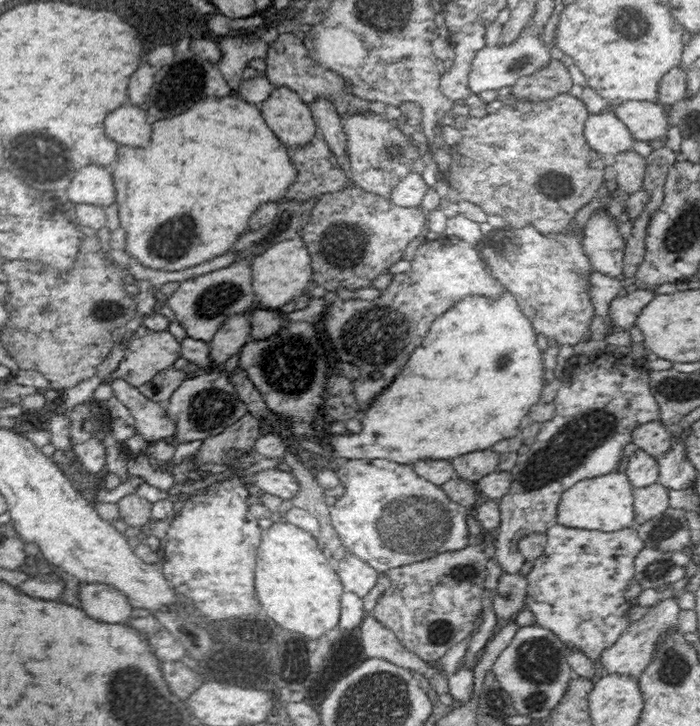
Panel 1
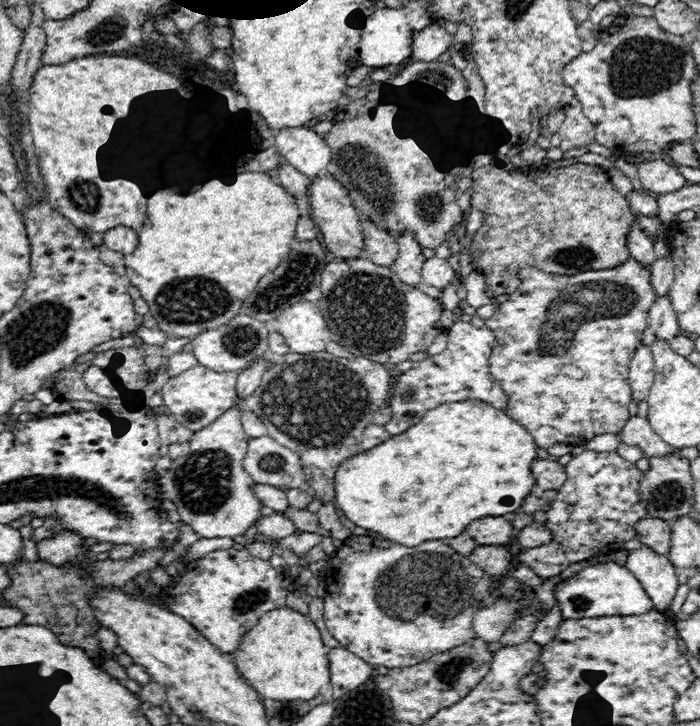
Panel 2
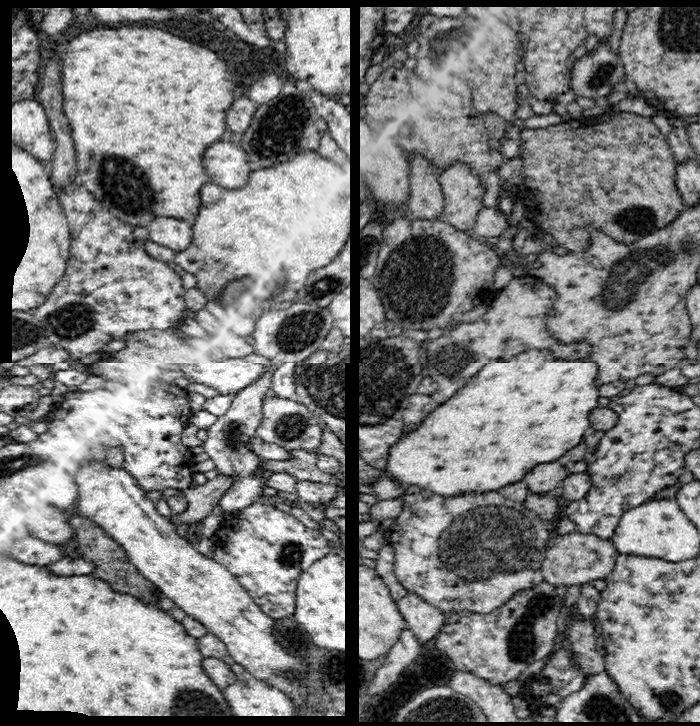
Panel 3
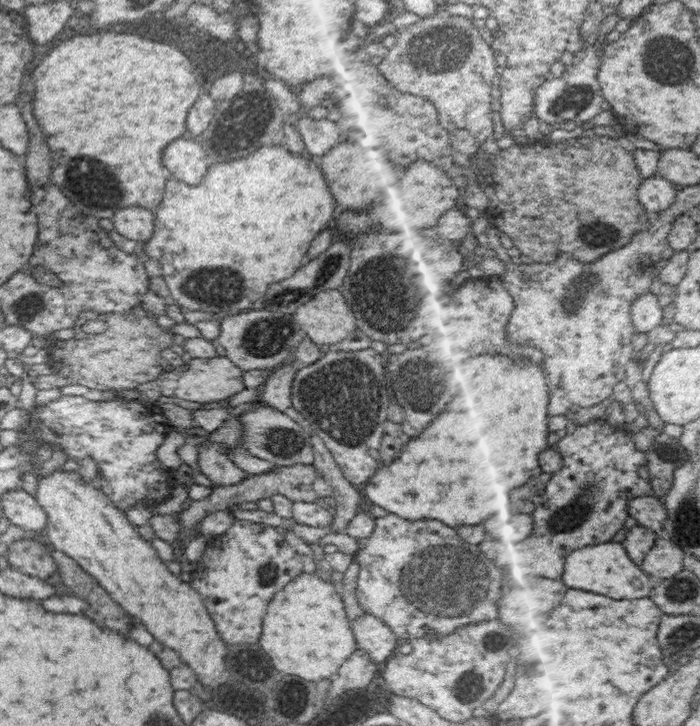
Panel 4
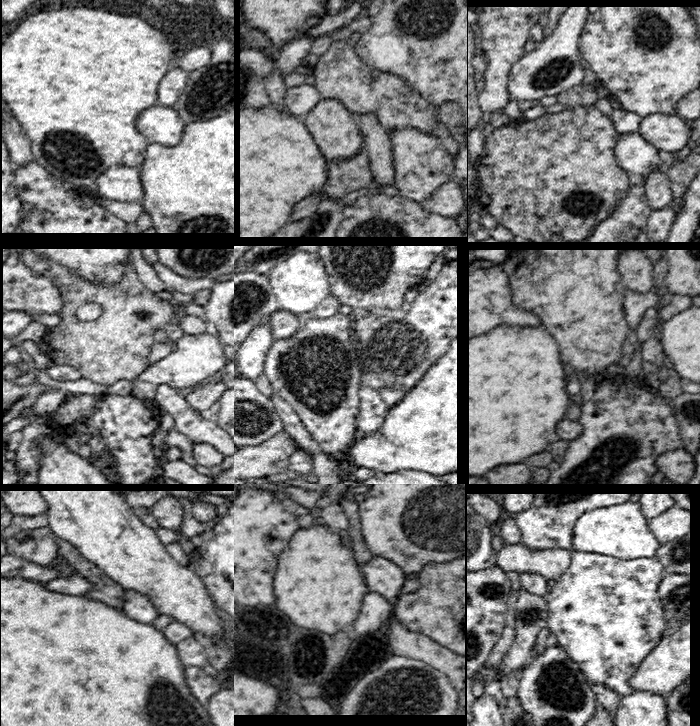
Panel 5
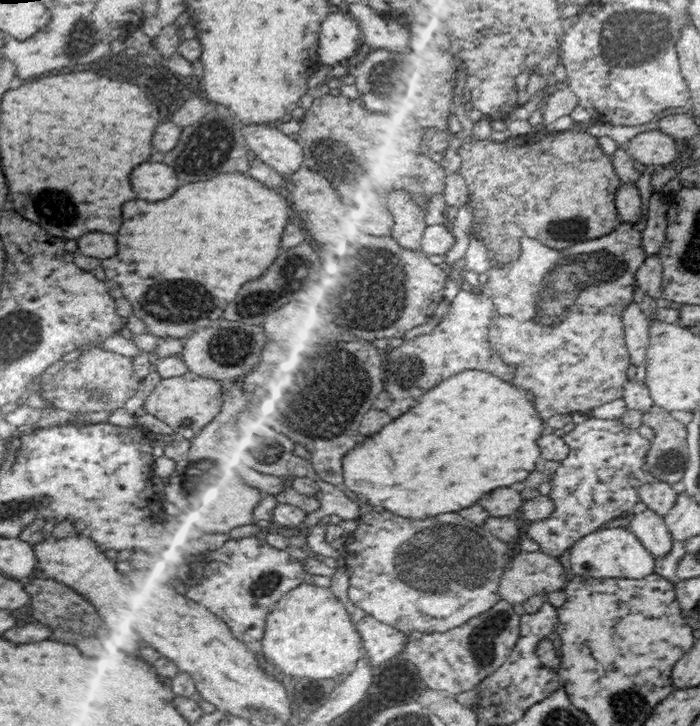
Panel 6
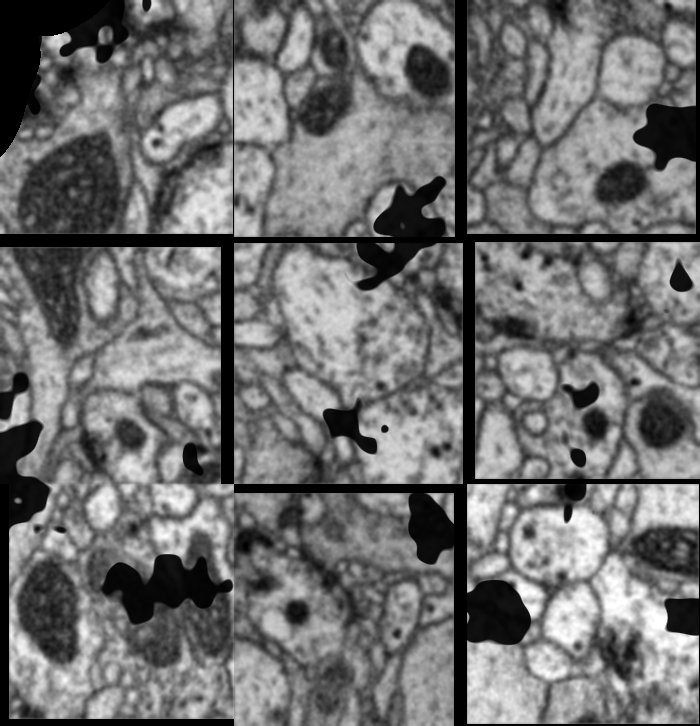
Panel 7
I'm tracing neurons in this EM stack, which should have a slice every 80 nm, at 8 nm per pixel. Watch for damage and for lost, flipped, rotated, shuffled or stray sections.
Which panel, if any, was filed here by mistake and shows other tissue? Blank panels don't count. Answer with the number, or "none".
7

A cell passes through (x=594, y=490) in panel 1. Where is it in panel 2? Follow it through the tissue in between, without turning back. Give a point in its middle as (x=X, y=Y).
(x=606, y=589)

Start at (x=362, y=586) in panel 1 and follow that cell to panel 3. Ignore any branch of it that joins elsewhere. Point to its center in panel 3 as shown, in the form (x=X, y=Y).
(x=425, y=621)

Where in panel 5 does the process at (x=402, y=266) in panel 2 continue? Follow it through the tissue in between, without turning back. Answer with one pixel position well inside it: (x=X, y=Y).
(x=422, y=165)

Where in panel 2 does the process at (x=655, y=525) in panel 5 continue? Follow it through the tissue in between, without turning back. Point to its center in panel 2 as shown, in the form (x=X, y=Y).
(x=689, y=548)

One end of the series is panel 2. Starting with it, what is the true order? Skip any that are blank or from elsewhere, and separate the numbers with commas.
2, 6, 3, 4, 5, 1

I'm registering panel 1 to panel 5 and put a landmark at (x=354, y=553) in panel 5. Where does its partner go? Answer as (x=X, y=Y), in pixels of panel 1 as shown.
(x=326, y=557)

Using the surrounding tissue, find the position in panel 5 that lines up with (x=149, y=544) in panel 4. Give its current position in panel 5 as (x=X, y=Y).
(x=147, y=531)

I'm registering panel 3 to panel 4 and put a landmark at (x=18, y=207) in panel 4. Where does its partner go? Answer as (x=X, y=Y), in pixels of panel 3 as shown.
(x=48, y=215)

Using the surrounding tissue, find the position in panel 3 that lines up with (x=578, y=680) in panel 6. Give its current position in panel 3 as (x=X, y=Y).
(x=620, y=676)

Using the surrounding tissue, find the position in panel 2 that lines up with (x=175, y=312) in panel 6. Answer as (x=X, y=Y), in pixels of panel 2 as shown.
(x=193, y=305)

